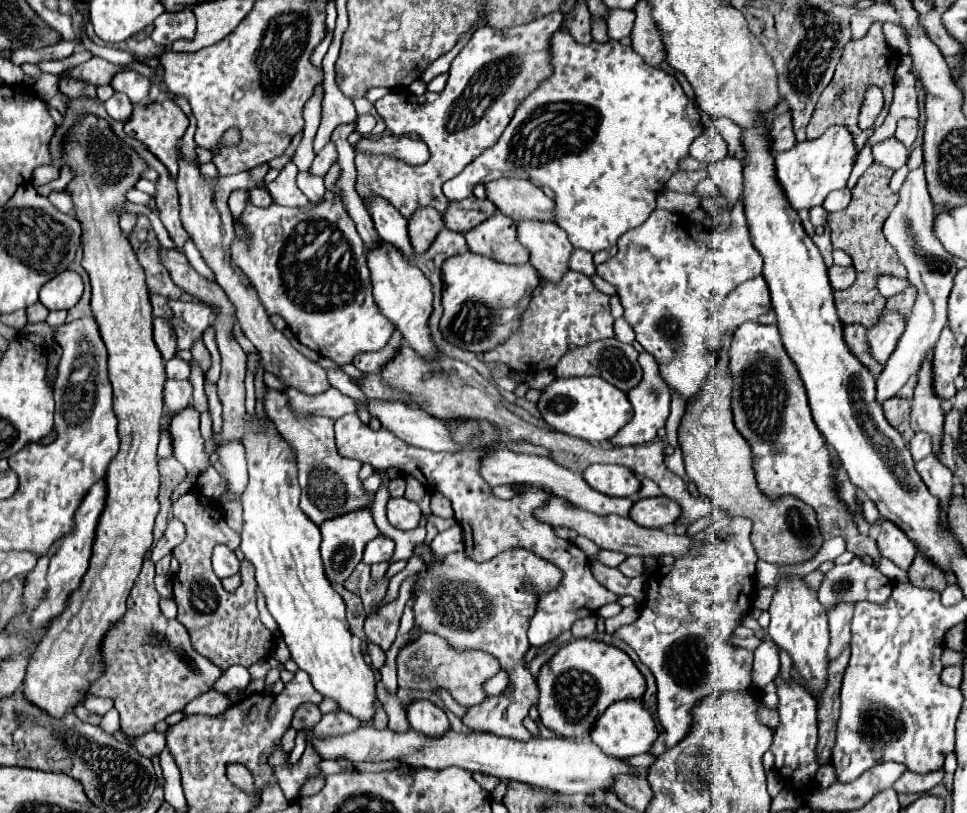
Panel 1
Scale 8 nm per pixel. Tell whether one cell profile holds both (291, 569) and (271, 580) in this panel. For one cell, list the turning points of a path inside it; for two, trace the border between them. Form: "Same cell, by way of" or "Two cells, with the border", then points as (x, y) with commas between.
Same cell, by way of (285, 579)

